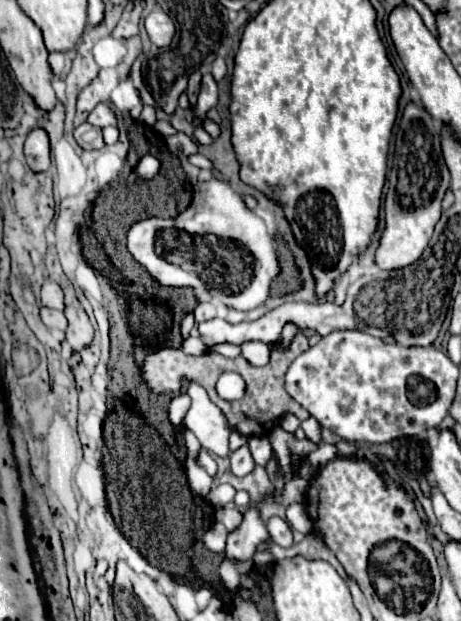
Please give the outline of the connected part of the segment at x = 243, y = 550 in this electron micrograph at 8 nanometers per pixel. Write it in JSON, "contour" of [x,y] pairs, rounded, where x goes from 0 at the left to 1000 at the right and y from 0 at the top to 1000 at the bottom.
{"contour":[[[540,820],[527,829],[527,842],[505,858],[497,858],[488,897],[505,903],[536,903],[553,894],[562,874],[575,868],[579,868],[579,852],[562,836],[562,823]]]}

